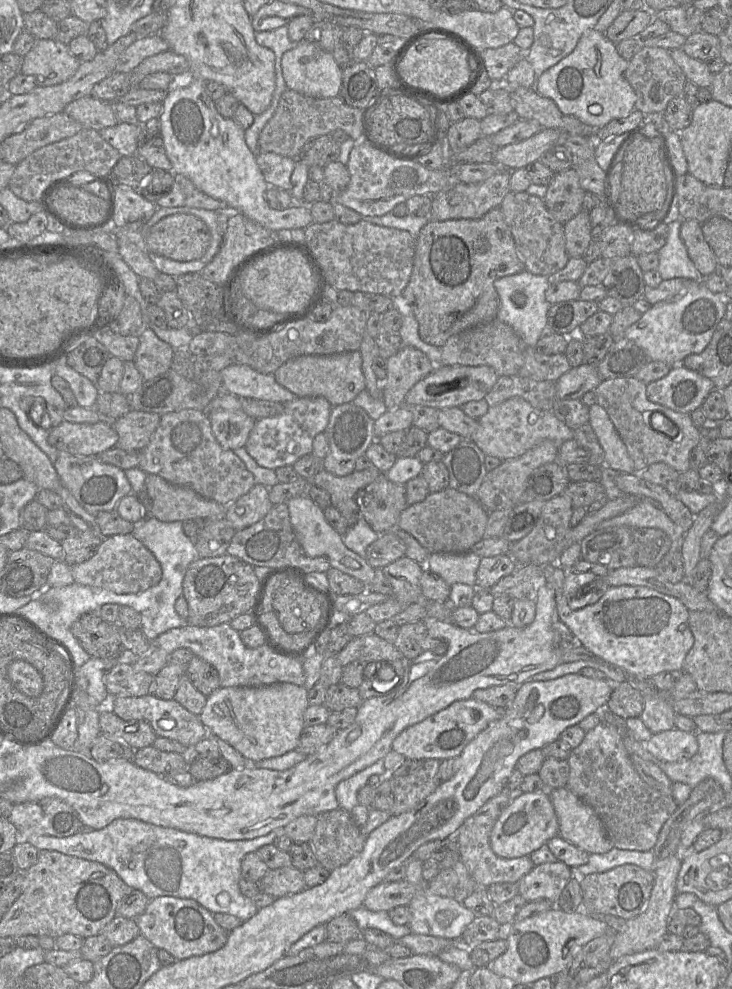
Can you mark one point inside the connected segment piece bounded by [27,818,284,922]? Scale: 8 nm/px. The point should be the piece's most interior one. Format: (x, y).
(159, 861)

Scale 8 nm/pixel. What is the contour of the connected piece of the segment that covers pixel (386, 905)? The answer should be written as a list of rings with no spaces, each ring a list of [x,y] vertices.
[[[406,880],[384,881],[367,894],[363,906],[372,911],[390,911],[398,906],[409,905],[417,887]]]

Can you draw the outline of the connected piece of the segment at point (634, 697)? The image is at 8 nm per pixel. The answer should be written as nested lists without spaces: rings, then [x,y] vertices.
[[[622,682],[614,685],[606,709],[622,719],[627,719],[640,717],[644,704],[643,694],[627,682]]]

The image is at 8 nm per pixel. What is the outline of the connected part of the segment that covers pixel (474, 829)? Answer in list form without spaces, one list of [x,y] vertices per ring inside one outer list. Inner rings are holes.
[[[491,809],[483,814],[475,813],[464,821],[455,834],[456,850],[460,860],[479,888],[487,888],[495,883],[518,883],[535,867],[529,856],[503,858],[492,850],[490,835],[501,812],[501,809]]]

